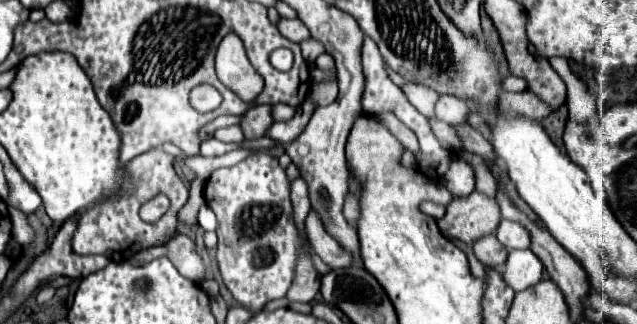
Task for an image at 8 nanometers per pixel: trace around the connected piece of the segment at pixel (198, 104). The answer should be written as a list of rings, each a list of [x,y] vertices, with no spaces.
[[[198,84],[190,92],[190,104],[198,112],[212,112],[220,106],[220,102],[222,102],[220,92],[210,84]]]

